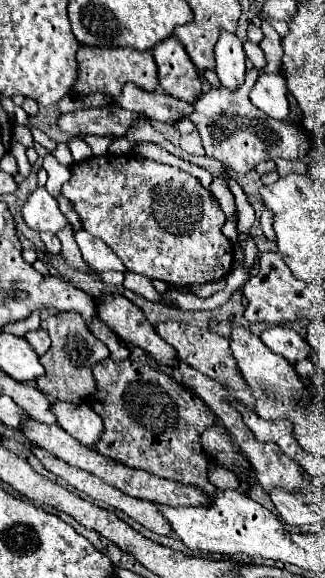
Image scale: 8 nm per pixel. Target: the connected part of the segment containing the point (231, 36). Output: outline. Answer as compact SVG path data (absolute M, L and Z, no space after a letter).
M221 32L217 46L215 46L215 60L217 60L217 76L221 86L235 90L245 80L245 50L243 40L235 32Z

